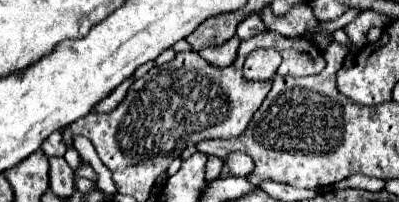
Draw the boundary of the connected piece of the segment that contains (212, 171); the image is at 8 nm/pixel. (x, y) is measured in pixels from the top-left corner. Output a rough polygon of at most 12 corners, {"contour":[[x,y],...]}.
{"contour":[[210,156],[206,164],[206,180],[218,180],[224,162]]}

